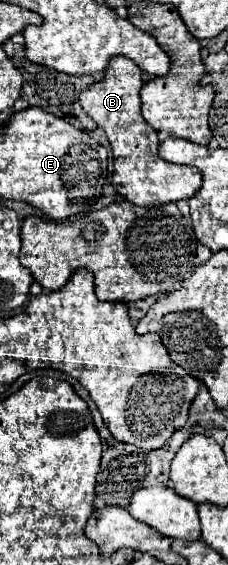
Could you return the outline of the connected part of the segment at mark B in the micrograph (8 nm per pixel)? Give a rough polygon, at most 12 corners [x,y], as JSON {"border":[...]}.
{"border":[[113,57],[79,95],[109,137],[113,187],[139,207],[191,199],[197,167],[159,157],[141,69]]}

